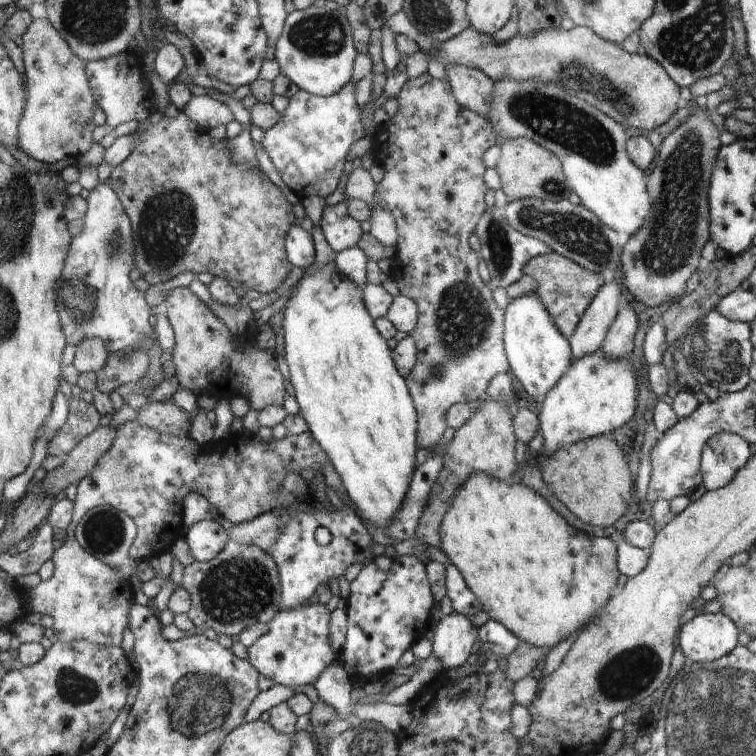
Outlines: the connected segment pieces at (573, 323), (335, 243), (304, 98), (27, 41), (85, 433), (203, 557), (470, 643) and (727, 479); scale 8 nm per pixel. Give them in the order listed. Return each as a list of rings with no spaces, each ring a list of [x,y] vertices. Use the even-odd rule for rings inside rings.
[[[555,251],[530,259],[529,263],[525,265],[524,272],[536,280],[538,288],[534,291],[535,294],[542,305],[545,305],[546,312],[553,317],[557,330],[568,340],[577,331],[582,316],[596,298],[602,284],[607,281],[607,277],[604,275],[584,269],[576,261],[569,260],[568,257],[561,256]]]
[[[344,201],[335,206],[325,206],[318,226],[322,227],[323,236],[334,255],[356,246],[363,232],[360,230],[360,222],[356,222],[348,212]]]
[[[351,82],[336,95],[316,97],[298,89],[289,99],[282,119],[265,132],[262,146],[284,183],[301,199],[310,195],[328,197],[334,193],[348,150],[364,137],[360,108],[354,102],[354,84]]]
[[[34,19],[30,24],[26,33],[22,36],[22,50],[24,51],[24,67],[26,68],[26,76],[28,81],[25,85],[25,109],[22,112],[21,123],[18,124],[18,148],[20,148],[24,153],[44,163],[52,164],[62,160],[62,158],[68,158],[68,156],[74,159],[85,155],[92,145],[92,130],[94,130],[94,124],[90,122],[92,120],[92,112],[94,112],[94,96],[92,96],[92,86],[88,86],[88,74],[84,74],[84,61],[80,57],[74,54],[73,50],[69,48],[68,42],[64,40],[60,33],[54,29],[54,26],[50,22],[44,19]]]
[[[73,396],[68,400],[68,403],[68,421],[60,428],[54,439],[48,443],[47,456],[64,457],[69,455],[83,439],[93,435],[99,428],[102,416],[92,403],[86,403]]]
[[[207,517],[188,528],[184,540],[188,543],[192,557],[200,563],[206,563],[218,556],[227,544],[229,536],[220,523]]]
[[[454,611],[448,616],[441,616],[434,629],[434,656],[444,669],[462,667],[471,654],[479,647],[477,640],[477,626],[474,626],[468,617]]]
[[[729,433],[714,436],[701,456],[706,491],[714,491],[731,483],[752,457],[748,442],[740,436]]]

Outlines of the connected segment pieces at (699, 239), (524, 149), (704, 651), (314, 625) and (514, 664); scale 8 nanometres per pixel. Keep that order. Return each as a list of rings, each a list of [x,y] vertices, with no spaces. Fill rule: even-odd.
[[[699,108],[664,138],[650,168],[652,215],[640,231],[623,239],[620,264],[624,275],[620,278],[646,307],[658,307],[680,298],[686,282],[698,270],[700,254],[708,240],[708,188],[720,148],[718,130],[710,120],[710,112]]]
[[[526,138],[506,139],[500,146],[502,153],[495,170],[501,181],[501,189],[509,200],[534,198],[559,202],[570,197],[572,190],[566,181],[561,162],[553,153]]]
[[[700,614],[684,624],[679,648],[692,663],[720,661],[734,651],[738,628],[724,614]]]
[[[322,604],[303,605],[294,611],[282,611],[280,609],[270,621],[266,621],[269,624],[269,630],[248,648],[250,664],[254,666],[257,672],[260,672],[273,683],[282,685],[282,687],[293,688],[305,684],[312,685],[324,671],[324,668],[335,660],[329,638],[330,616],[331,612],[328,612]]]
[[[519,640],[519,646],[508,657],[509,665],[504,670],[507,678],[516,683],[519,679],[528,677],[537,668],[538,661],[545,659],[549,651],[550,649],[540,649]]]

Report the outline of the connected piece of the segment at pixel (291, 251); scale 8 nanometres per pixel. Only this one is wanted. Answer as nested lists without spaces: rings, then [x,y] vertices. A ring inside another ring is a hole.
[[[300,224],[288,233],[285,250],[294,269],[308,269],[315,264],[316,250],[313,236],[304,231]]]

